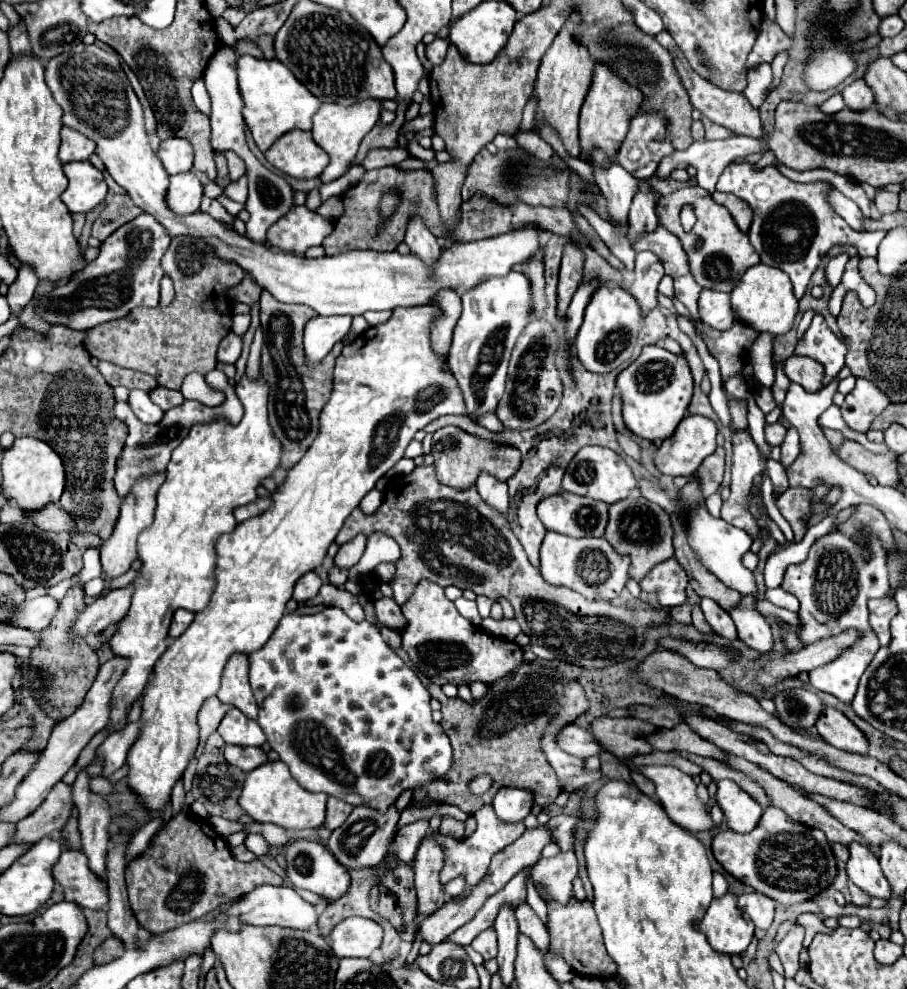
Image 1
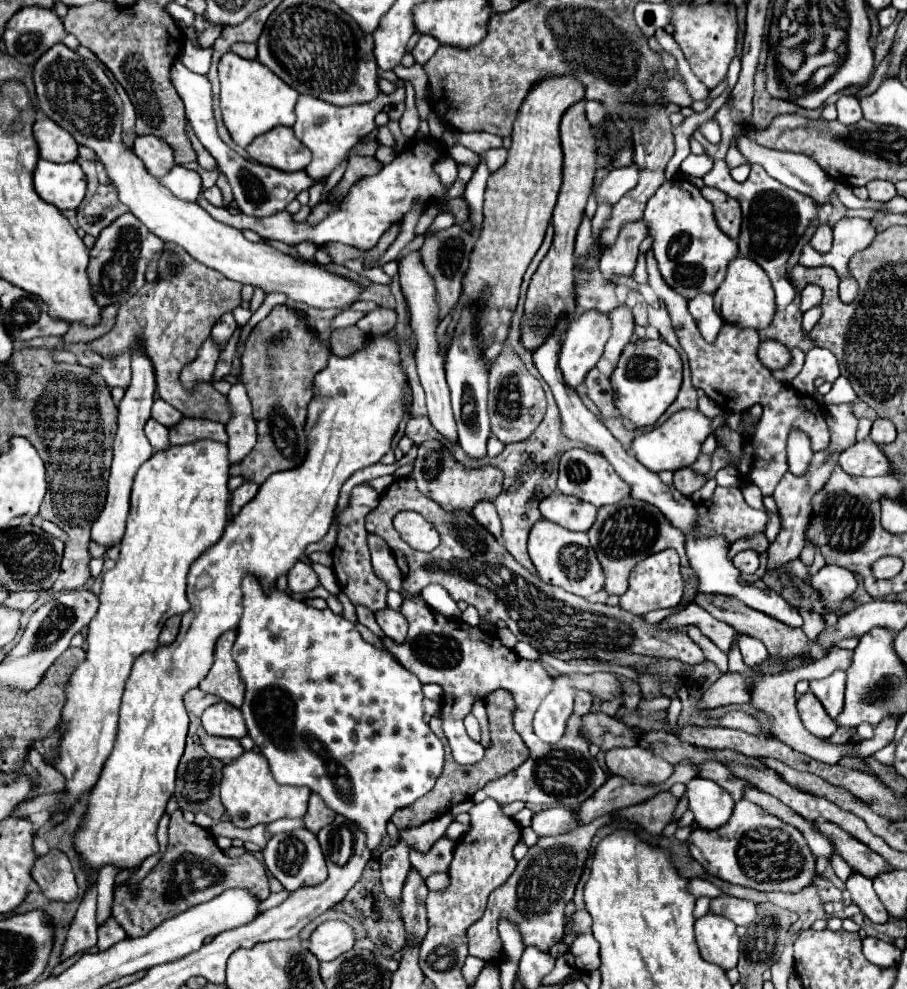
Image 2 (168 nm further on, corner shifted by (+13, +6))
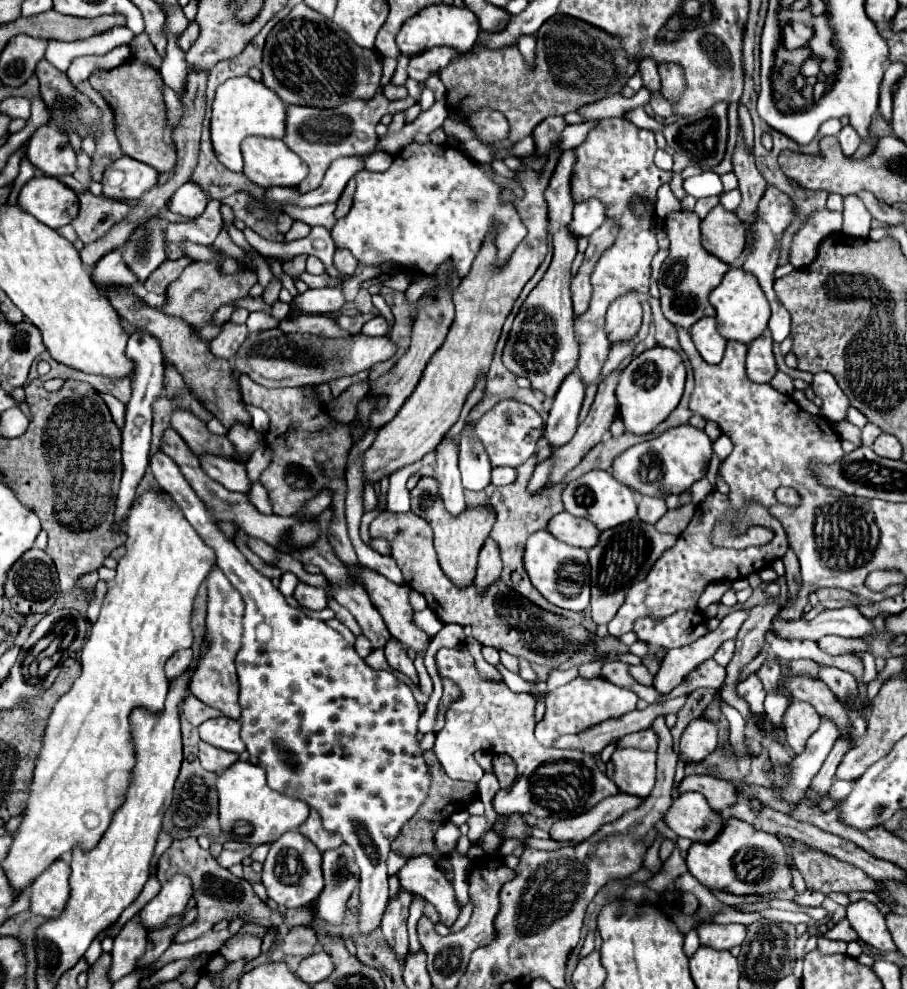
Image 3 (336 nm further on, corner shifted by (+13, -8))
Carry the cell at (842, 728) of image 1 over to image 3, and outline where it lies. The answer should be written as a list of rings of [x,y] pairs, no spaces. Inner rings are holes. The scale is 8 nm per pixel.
[[[793,702],[785,716],[783,716],[783,728],[787,734],[787,744],[795,754],[801,754],[805,750],[805,744],[809,736],[819,728],[819,714],[817,710],[807,702]]]

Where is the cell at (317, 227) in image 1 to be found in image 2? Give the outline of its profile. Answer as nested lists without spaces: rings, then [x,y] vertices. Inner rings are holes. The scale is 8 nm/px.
[[[427,136],[425,140],[411,140],[411,142],[413,144],[409,144],[409,150],[399,152],[399,156],[395,156],[395,160],[385,164],[379,174],[365,176],[365,178],[357,180],[351,186],[351,190],[347,192],[347,196],[343,198],[343,206],[335,206],[331,210],[331,214],[323,222],[319,222],[317,226],[309,226],[307,222],[297,224],[297,222],[293,222],[291,214],[285,210],[281,214],[273,214],[273,216],[265,216],[265,218],[245,216],[245,214],[229,214],[227,208],[211,206],[203,196],[201,196],[201,206],[217,222],[233,226],[237,230],[253,230],[263,238],[279,240],[279,242],[285,242],[289,246],[297,246],[303,240],[311,240],[317,246],[329,244],[329,242],[341,242],[341,244],[357,246],[357,250],[371,250],[377,246],[377,242],[385,234],[385,230],[389,230],[393,224],[403,222],[407,212],[411,212],[411,210],[425,212],[425,208],[429,204],[439,204],[439,202],[445,202],[443,212],[451,212],[455,216],[457,226],[461,226],[465,232],[471,232],[473,224],[469,222],[467,200],[463,196],[449,198],[447,188],[441,184],[439,176],[433,172],[433,164],[447,152],[443,142],[437,138],[431,138],[431,136]]]

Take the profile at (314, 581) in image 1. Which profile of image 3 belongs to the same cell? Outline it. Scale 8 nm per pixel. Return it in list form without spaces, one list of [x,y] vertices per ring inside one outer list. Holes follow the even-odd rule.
[[[299,582],[295,588],[295,600],[299,602],[299,606],[303,608],[311,608],[311,610],[323,610],[327,606],[327,596],[323,588],[315,588],[311,584]]]

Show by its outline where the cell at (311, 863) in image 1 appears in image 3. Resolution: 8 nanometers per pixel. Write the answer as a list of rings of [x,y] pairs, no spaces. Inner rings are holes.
[[[287,832],[271,844],[267,860],[263,862],[263,886],[271,900],[285,908],[301,908],[315,900],[323,888],[321,852],[299,832]]]

